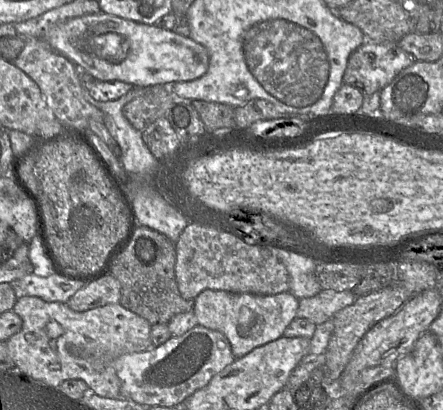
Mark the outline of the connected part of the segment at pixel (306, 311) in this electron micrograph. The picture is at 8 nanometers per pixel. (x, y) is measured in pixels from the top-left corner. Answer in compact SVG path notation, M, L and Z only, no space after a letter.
M321 290L318 294L299 299L298 318L306 318L316 325L332 319L343 308L354 303L356 295L353 290Z

